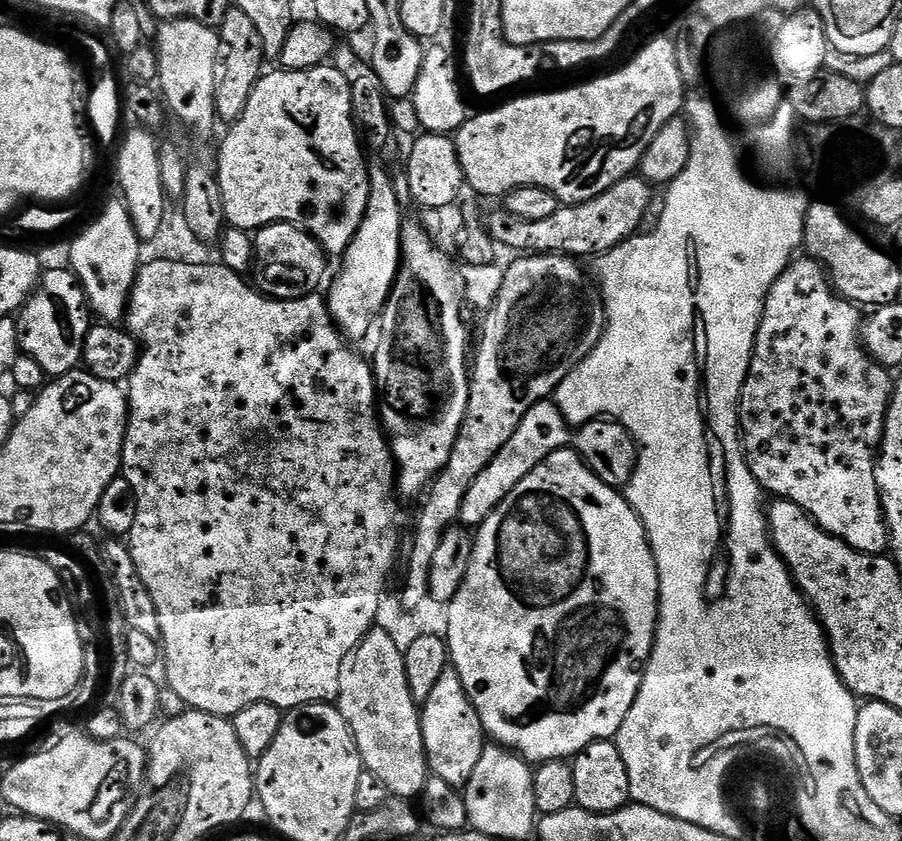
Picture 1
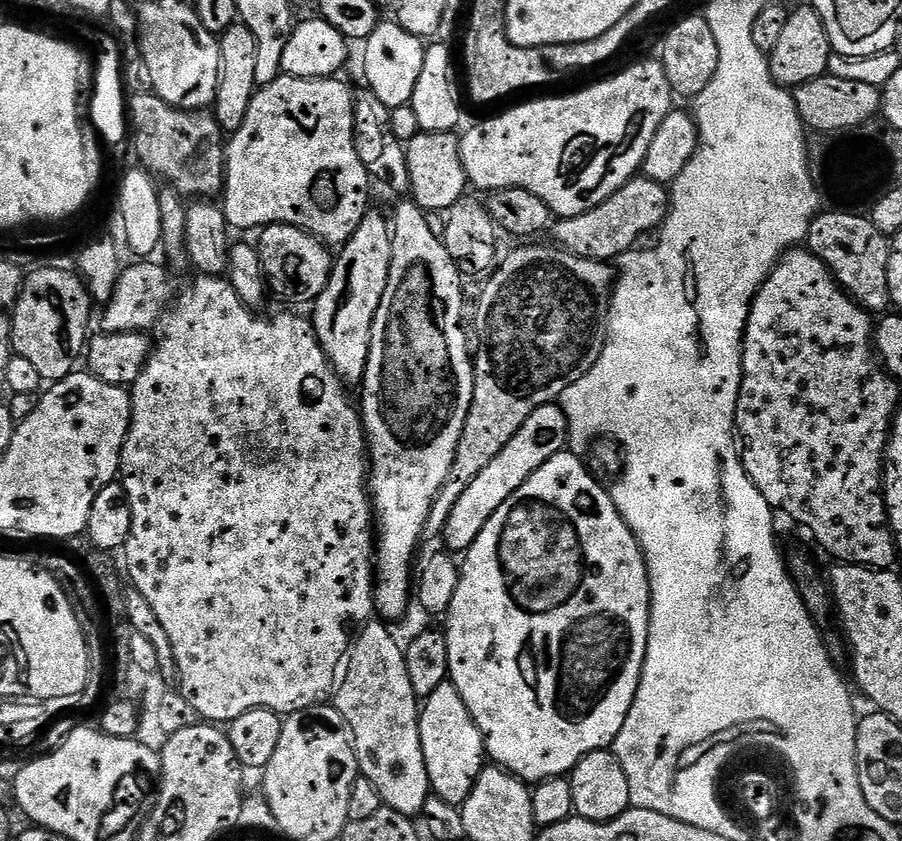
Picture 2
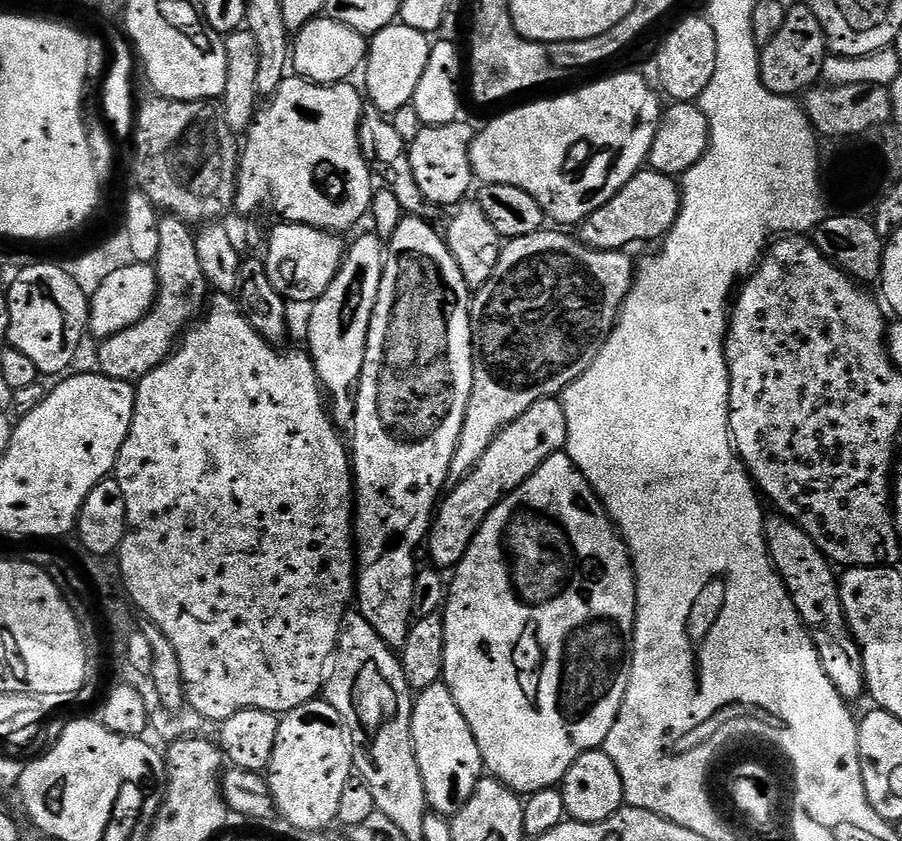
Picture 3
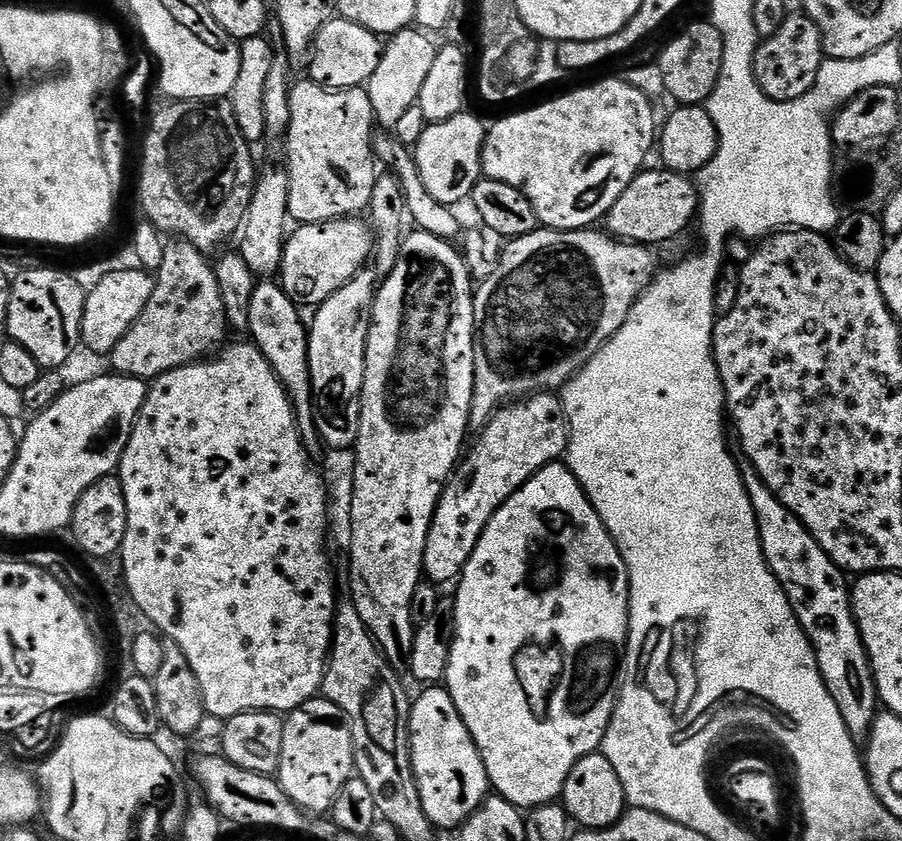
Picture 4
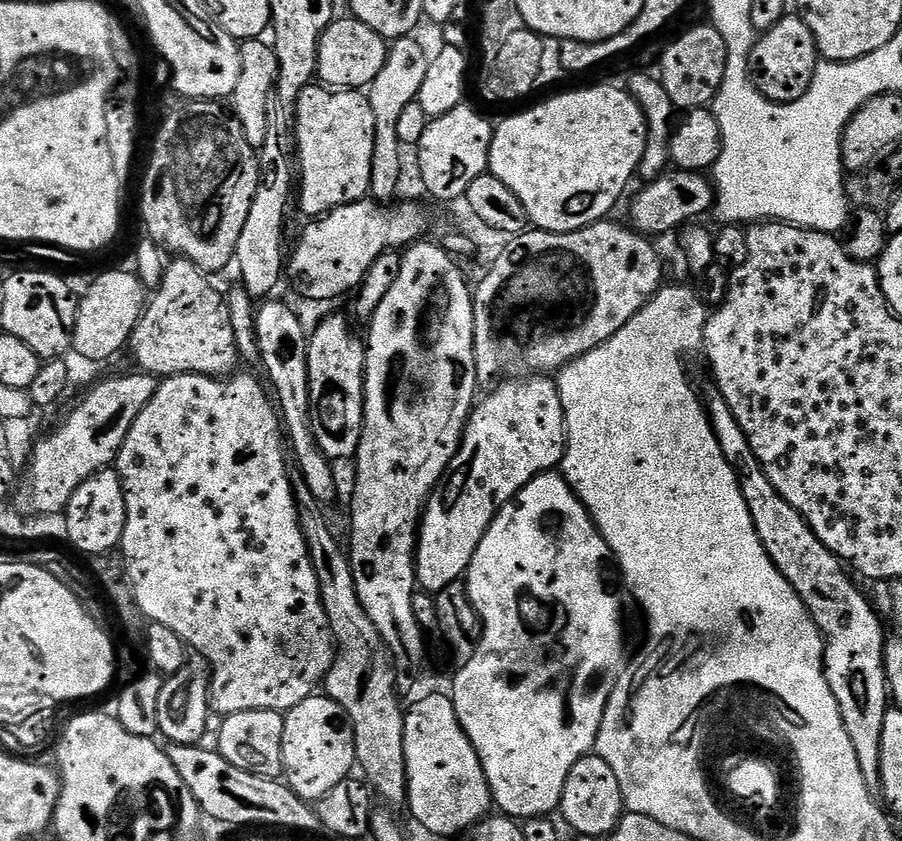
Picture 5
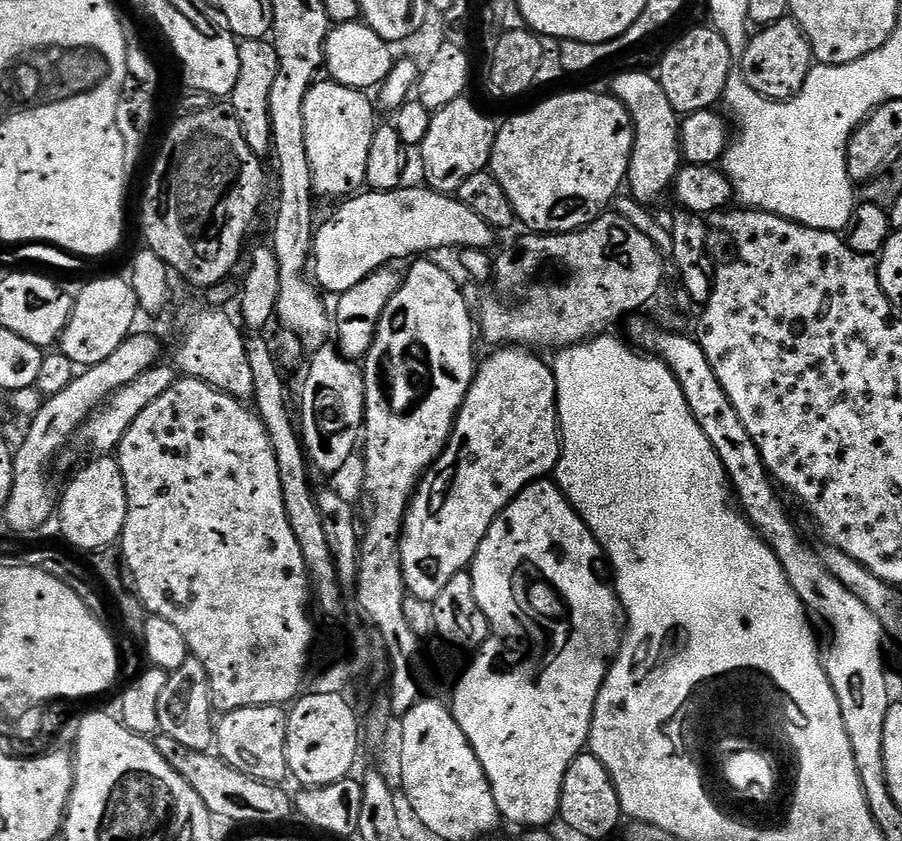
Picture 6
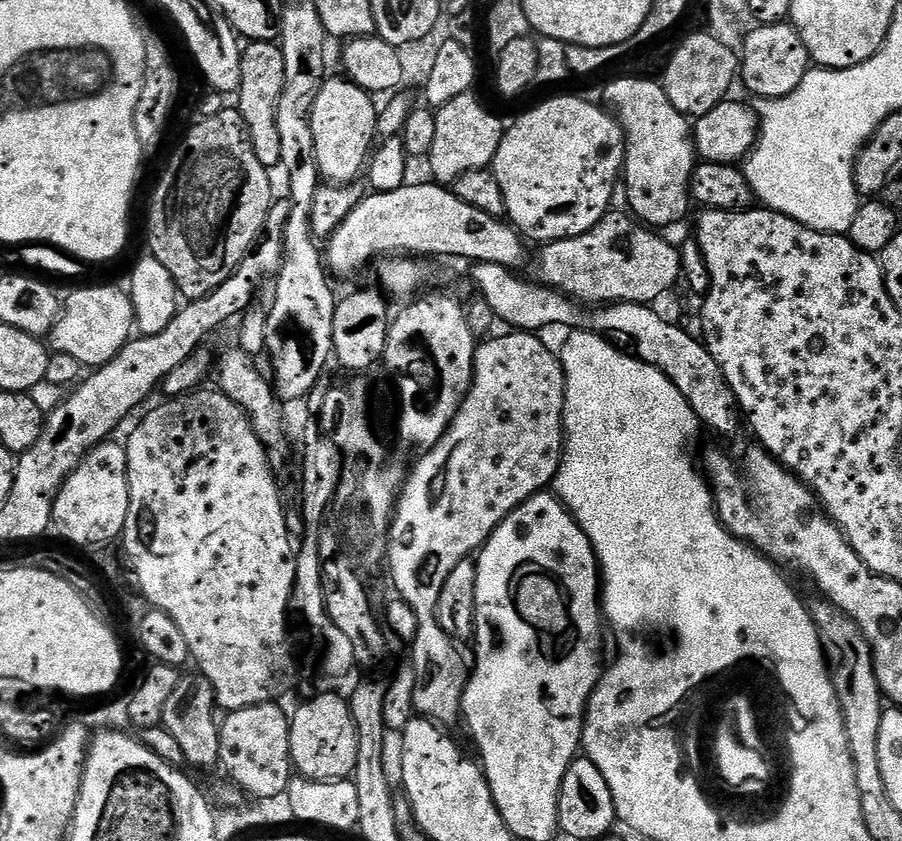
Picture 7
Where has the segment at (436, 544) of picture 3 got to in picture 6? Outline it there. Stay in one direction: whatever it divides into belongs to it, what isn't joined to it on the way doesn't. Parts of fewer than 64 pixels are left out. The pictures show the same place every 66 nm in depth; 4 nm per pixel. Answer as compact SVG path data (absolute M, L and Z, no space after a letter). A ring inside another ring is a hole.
M500 346L488 357L479 361L476 376L472 379L470 390L462 402L460 412L456 416L456 425L452 427L452 433L448 439L448 445L444 447L444 453L433 462L431 468L420 479L420 485L416 487L416 493L412 495L412 501L408 503L408 509L404 515L404 524L400 528L400 565L402 566L402 578L407 595L414 600L433 601L442 594L446 582L454 578L454 574L465 571L476 557L476 551L482 546L486 534L492 523L506 510L506 506L516 499L516 495L527 484L533 484L536 480L545 479L549 474L555 473L556 464L560 460L560 416L556 413L556 376L552 373L552 364L549 361L539 360L535 351L519 346Z

